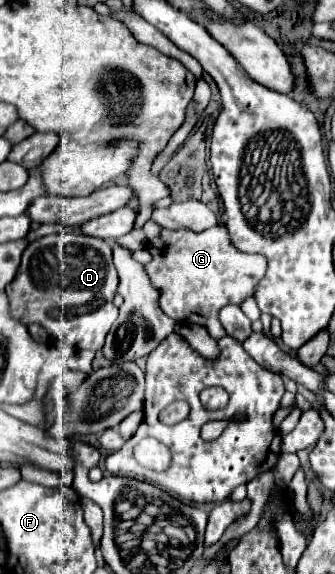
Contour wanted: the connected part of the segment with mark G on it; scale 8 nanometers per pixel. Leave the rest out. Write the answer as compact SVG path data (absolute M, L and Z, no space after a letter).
M218 224L212 228L194 233L188 229L162 229L156 239L148 243L152 249L152 261L144 265L152 287L160 291L162 311L180 323L196 323L206 327L206 331L220 339L226 335L220 325L218 311L226 305L242 305L248 299L258 281L264 277L266 261L262 255L244 255L232 241L227 228Z

